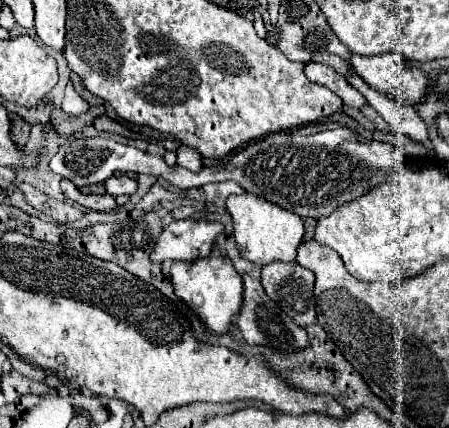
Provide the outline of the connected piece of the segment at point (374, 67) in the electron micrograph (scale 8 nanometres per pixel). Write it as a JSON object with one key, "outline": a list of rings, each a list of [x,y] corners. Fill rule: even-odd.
{"outline":[[[377,54],[377,56],[351,56],[351,68],[357,72],[371,88],[393,98],[397,102],[405,100],[415,108],[425,98],[429,78],[407,64],[399,54]]]}

